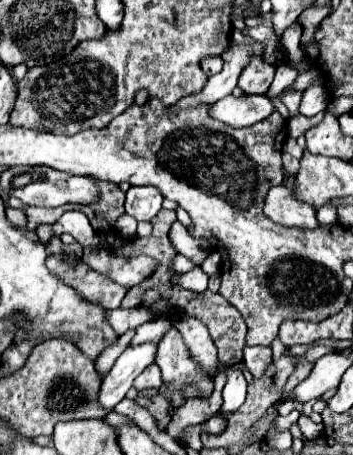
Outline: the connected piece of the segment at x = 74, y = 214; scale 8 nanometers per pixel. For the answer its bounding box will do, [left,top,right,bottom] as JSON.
[36,210,100,247]

